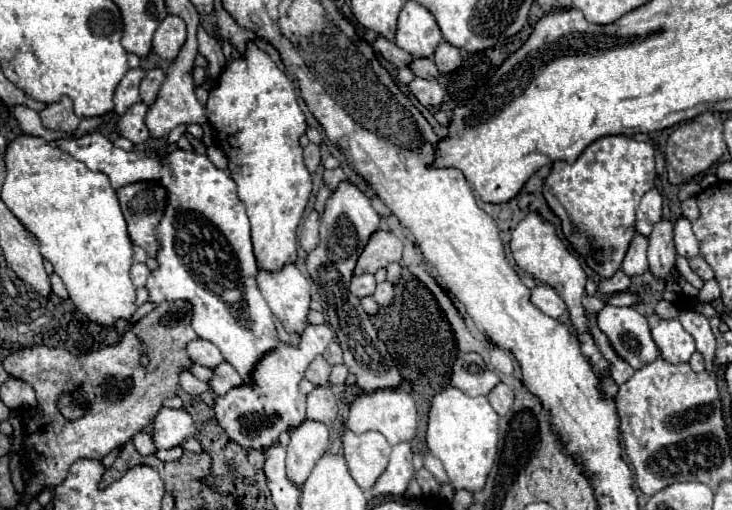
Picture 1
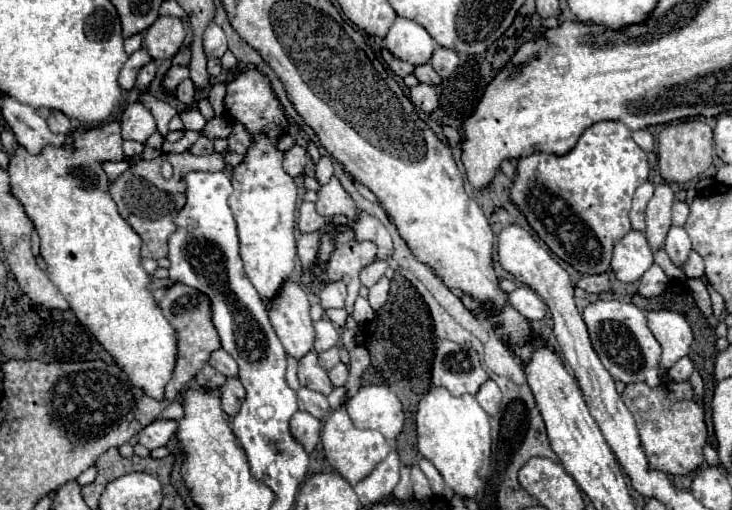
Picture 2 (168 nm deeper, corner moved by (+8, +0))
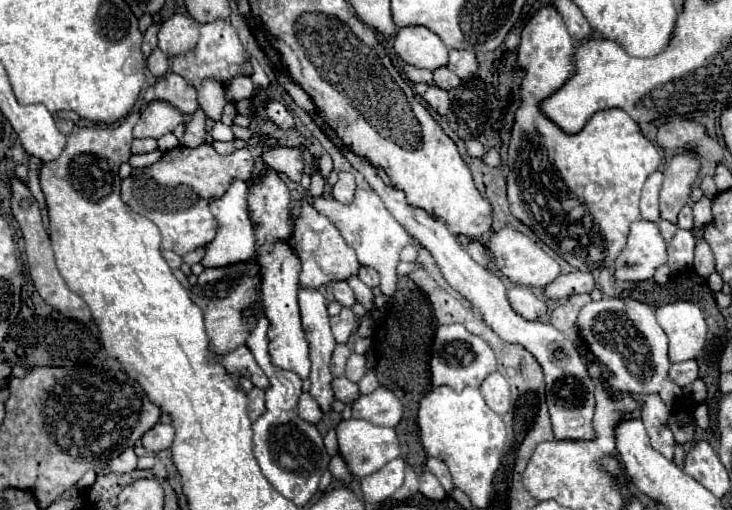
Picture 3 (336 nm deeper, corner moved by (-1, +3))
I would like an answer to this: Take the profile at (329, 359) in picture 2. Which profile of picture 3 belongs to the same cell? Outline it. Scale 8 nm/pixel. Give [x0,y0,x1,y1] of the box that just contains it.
[332,345,350,377]

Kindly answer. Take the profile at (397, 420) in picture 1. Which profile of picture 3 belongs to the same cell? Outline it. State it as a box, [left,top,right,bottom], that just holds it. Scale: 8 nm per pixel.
[352,387,402,427]

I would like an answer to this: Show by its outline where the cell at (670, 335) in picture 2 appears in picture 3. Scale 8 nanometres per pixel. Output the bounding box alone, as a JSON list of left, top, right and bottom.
[656,301,706,361]

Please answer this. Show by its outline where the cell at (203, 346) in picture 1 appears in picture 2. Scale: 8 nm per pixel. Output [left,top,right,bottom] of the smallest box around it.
[209,348,237,376]

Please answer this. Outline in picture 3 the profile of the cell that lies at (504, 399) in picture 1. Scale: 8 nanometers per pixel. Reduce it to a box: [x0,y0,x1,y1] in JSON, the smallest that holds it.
[480,373,516,415]

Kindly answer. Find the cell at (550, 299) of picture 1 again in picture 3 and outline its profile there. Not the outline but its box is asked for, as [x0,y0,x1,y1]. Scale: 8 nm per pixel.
[508,285,548,321]

